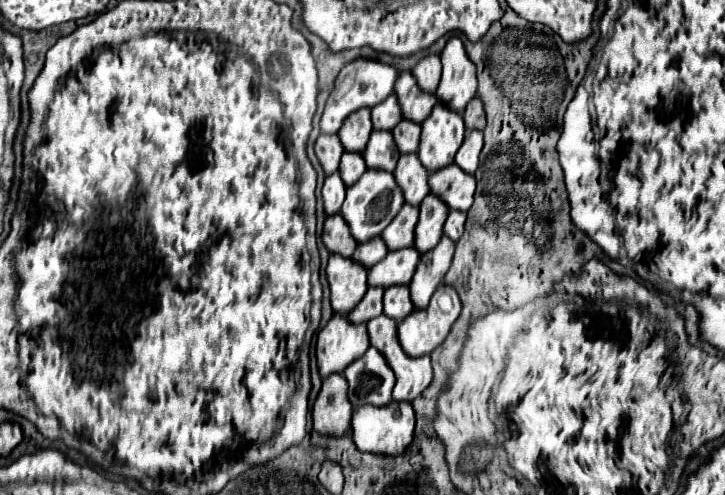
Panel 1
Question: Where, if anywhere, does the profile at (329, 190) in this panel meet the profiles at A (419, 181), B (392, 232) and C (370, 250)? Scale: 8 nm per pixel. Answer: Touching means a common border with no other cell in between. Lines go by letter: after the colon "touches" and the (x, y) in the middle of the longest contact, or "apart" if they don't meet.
A: apart
B: apart
C: apart

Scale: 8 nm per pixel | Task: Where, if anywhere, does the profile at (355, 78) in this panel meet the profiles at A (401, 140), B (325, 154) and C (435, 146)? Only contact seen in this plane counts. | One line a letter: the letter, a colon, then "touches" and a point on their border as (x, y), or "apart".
A: apart
B: touches (329, 134)
C: apart

